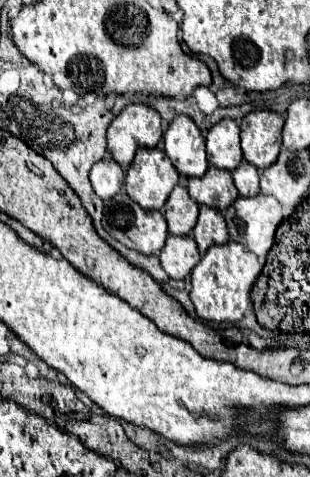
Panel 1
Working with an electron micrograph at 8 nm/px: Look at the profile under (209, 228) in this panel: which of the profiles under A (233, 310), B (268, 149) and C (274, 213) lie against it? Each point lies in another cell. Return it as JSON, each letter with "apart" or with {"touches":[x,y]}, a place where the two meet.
{"A":{"touches":[215,244]},"B":"apart","C":{"touches":[227,225]}}

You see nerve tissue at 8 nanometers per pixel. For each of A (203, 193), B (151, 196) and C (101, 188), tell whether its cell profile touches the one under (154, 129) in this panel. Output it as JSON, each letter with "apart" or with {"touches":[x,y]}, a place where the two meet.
{"A":"apart","B":{"touches":[140,148]},"C":{"touches":[117,162]}}

